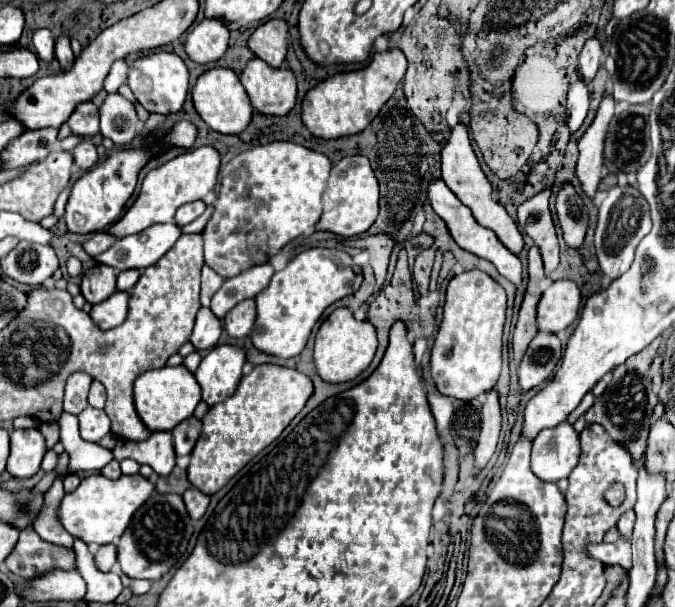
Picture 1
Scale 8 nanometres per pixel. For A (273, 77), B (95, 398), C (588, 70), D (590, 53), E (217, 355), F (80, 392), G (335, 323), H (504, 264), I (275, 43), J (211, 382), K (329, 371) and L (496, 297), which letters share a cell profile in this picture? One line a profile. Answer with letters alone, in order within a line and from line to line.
A
B
C D
E J
F
G K
H
I
L

